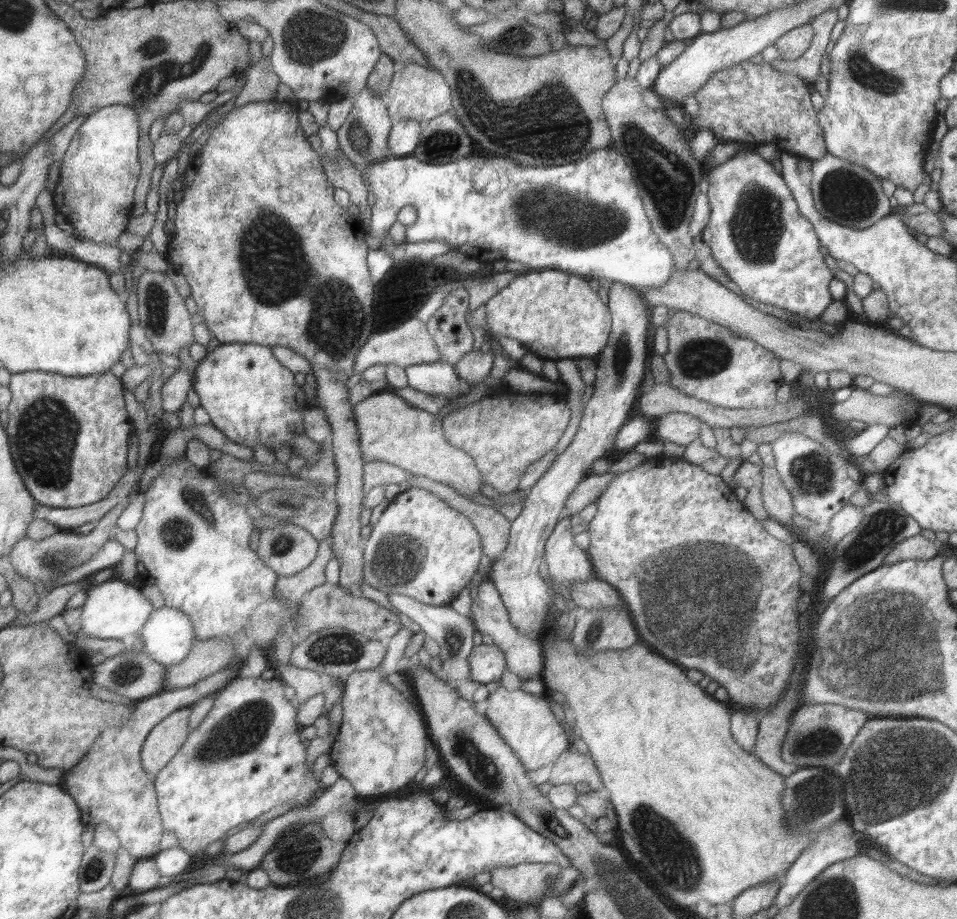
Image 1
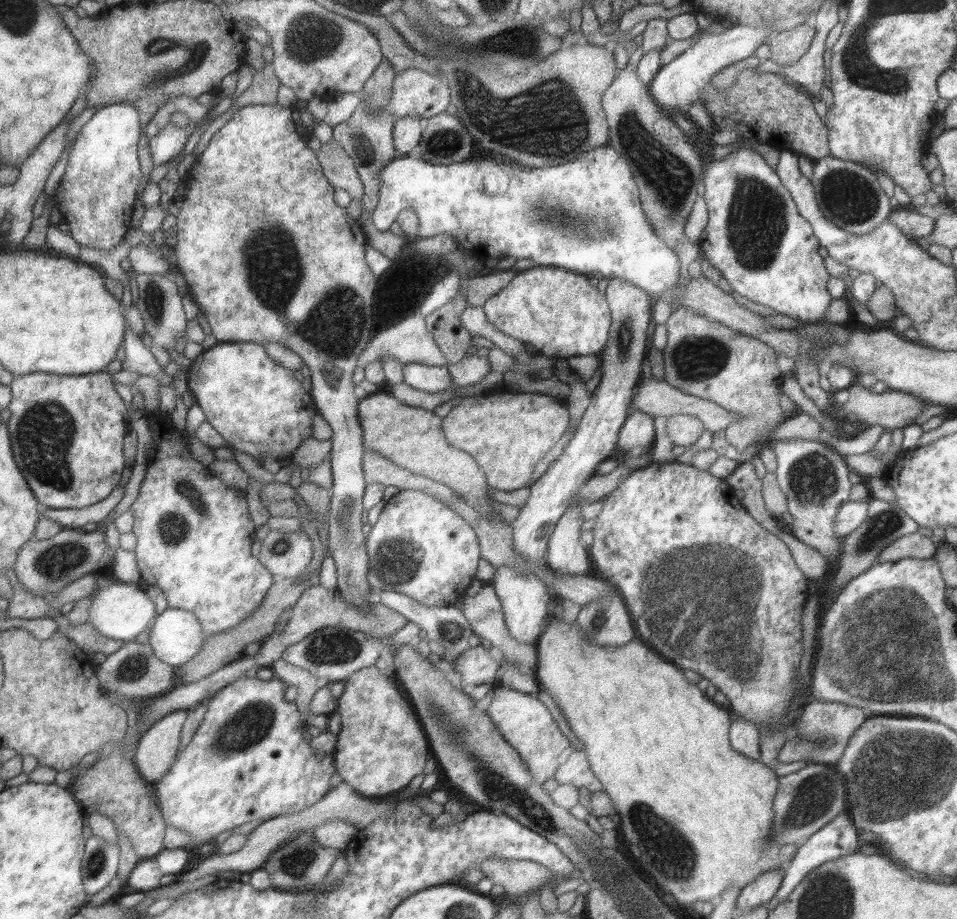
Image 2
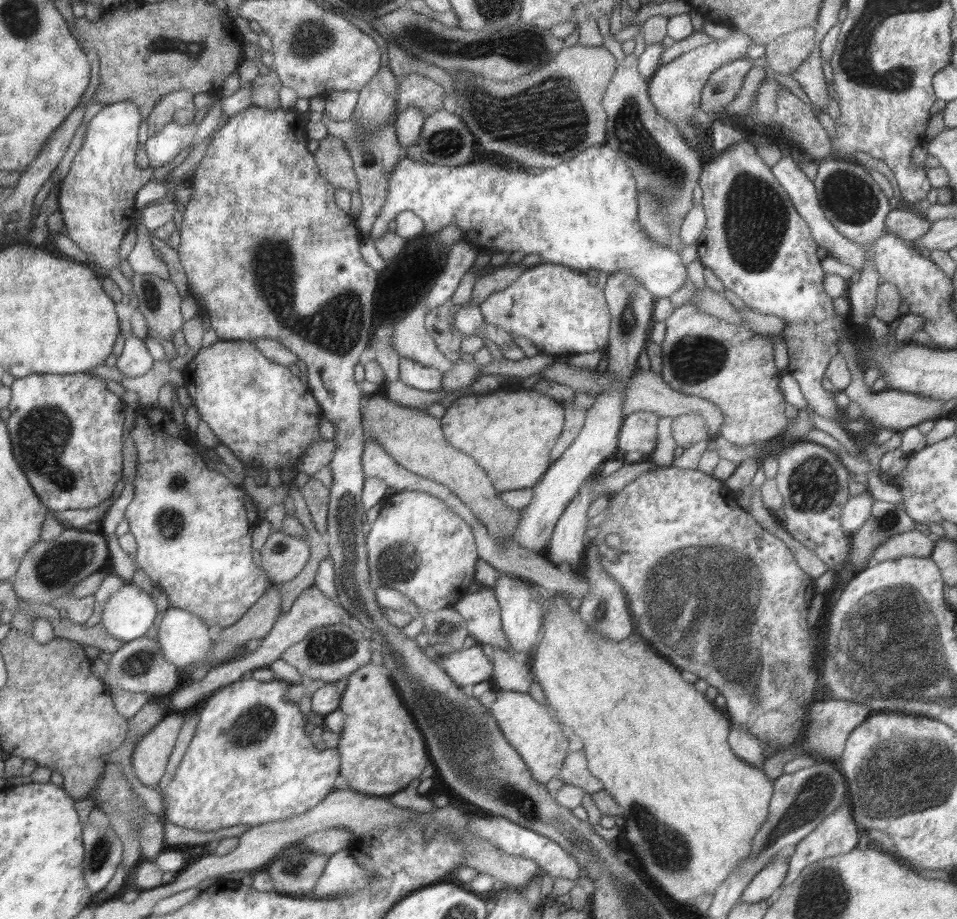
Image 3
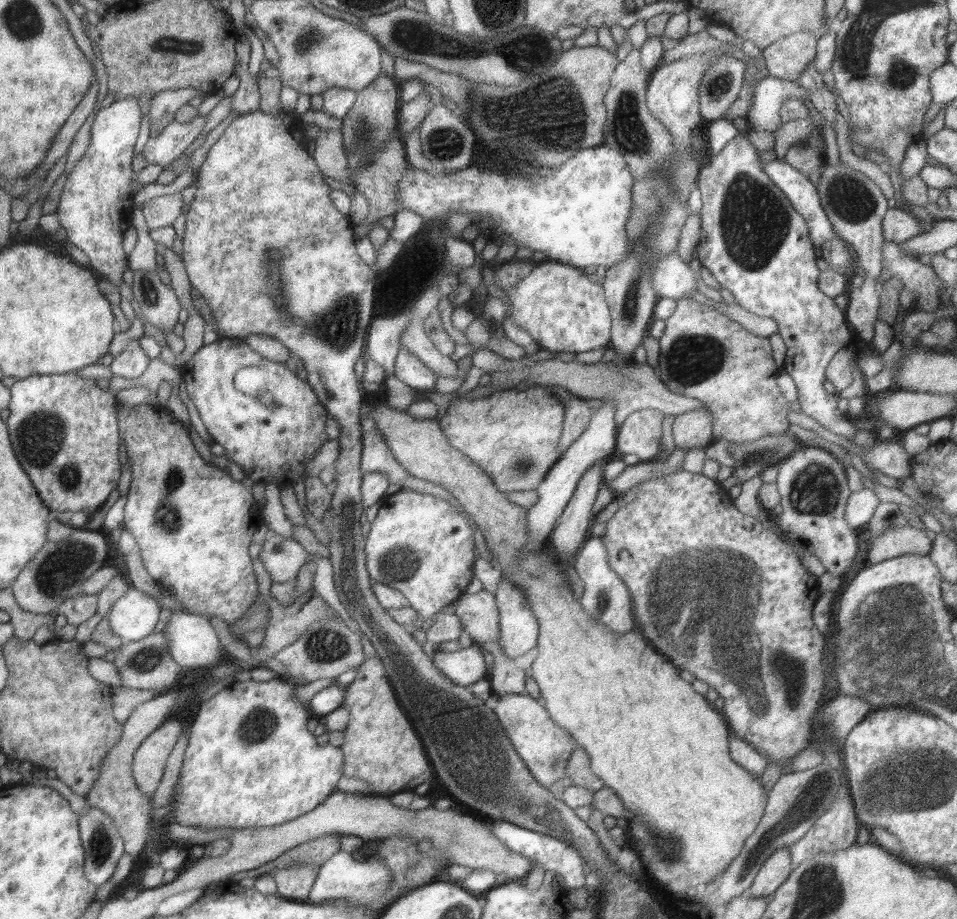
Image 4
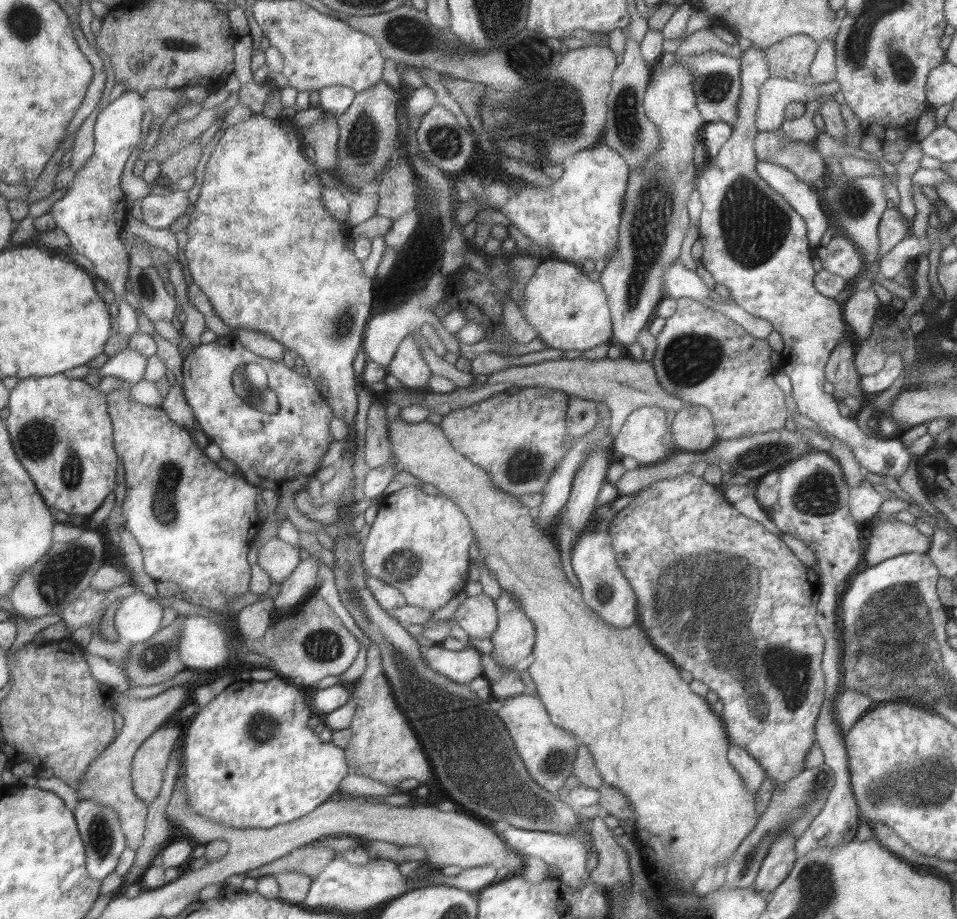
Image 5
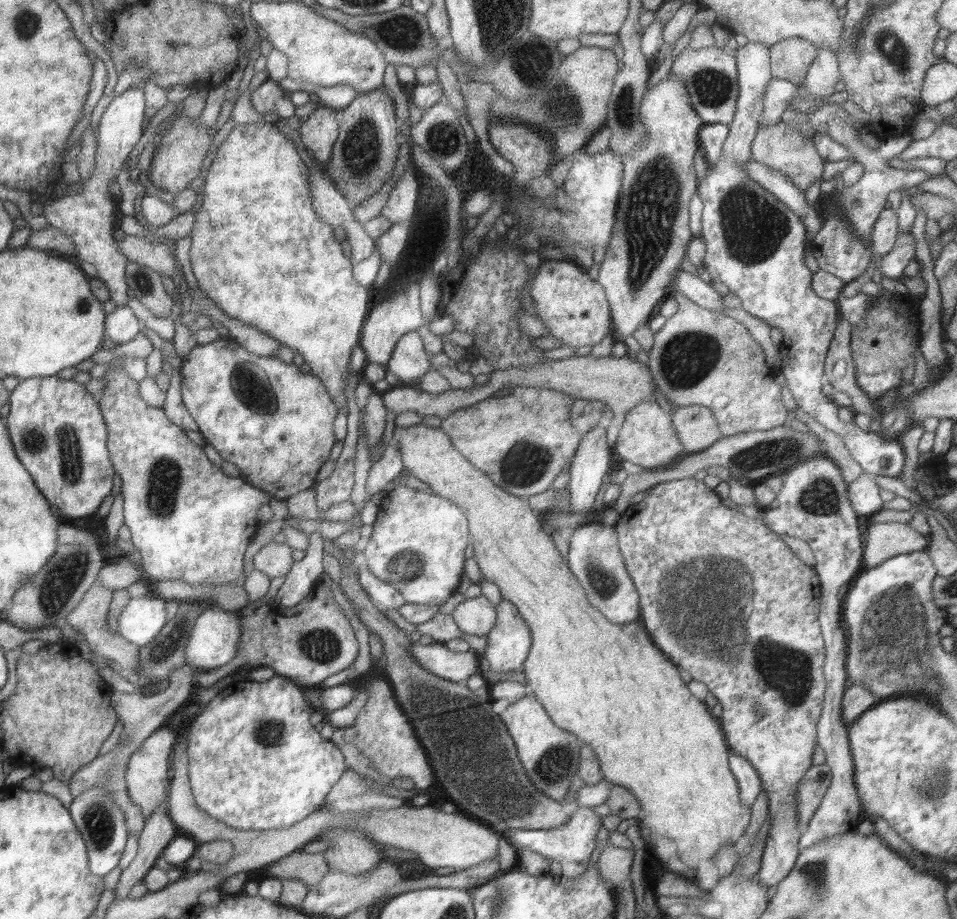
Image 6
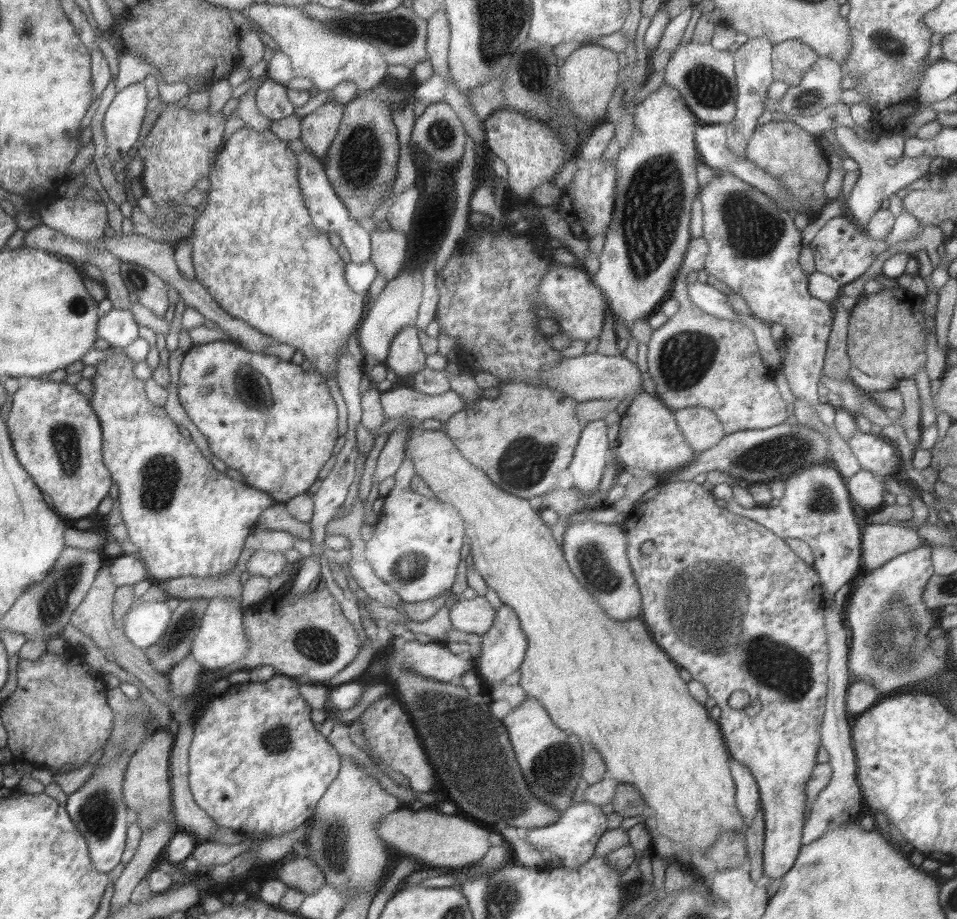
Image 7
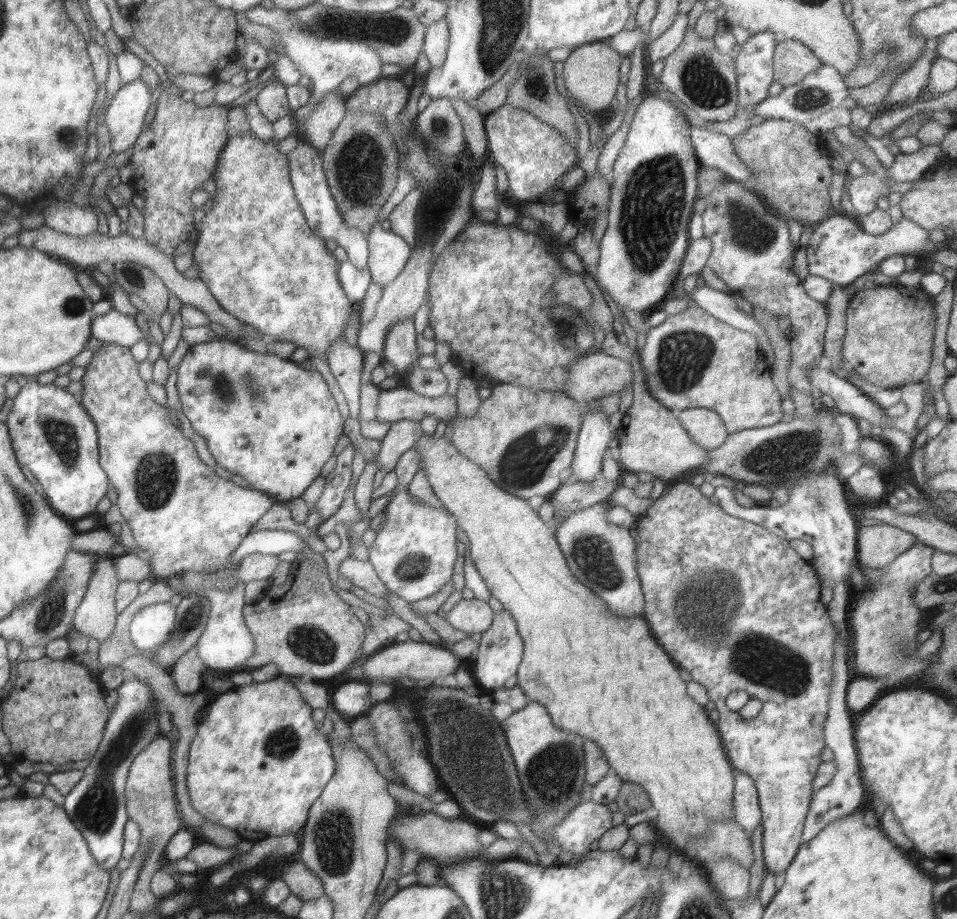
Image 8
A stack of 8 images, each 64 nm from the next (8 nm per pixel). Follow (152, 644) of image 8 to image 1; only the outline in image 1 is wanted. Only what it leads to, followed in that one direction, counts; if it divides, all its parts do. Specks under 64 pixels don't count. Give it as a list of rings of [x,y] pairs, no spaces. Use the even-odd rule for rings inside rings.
[[[111,577],[88,589],[83,606],[79,628],[82,634],[92,636],[92,638],[123,639],[126,641],[130,641],[139,634],[154,609],[150,599],[142,593],[139,584],[131,584]]]

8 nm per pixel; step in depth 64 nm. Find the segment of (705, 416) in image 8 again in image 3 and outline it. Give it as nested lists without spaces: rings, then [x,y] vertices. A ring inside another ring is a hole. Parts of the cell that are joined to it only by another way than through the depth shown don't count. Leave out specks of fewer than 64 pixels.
[[[694,413],[674,417],[671,432],[676,445],[684,450],[692,448],[706,437],[710,437],[704,418],[700,414]]]

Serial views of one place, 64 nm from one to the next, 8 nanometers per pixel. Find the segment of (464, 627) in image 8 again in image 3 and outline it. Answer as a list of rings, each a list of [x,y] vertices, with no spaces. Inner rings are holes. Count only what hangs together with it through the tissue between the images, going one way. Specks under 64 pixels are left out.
[[[481,586],[476,593],[466,593],[455,605],[466,620],[468,634],[480,644],[491,644],[510,651],[508,637],[502,630],[501,608],[493,588]]]

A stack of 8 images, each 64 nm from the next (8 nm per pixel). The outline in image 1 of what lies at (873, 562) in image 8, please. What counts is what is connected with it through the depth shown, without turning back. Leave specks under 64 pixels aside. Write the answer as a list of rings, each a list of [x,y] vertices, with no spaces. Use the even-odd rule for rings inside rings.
[[[918,533],[916,536],[906,538],[906,540],[902,540],[900,544],[894,546],[888,552],[888,556],[884,558],[884,563],[892,565],[909,559],[931,560],[940,554],[934,545],[934,541],[930,541]]]

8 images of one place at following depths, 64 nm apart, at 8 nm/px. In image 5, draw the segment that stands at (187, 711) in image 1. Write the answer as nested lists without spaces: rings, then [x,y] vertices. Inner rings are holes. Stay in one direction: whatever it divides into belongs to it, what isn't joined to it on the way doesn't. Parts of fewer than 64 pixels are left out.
[[[176,722],[162,725],[153,732],[136,751],[132,762],[132,787],[146,805],[156,799],[164,784],[170,755],[182,734]]]

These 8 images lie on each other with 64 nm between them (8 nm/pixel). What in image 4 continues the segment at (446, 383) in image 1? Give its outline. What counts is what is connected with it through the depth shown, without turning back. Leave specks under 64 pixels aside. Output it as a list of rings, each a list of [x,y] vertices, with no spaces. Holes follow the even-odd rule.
[[[404,346],[399,348],[396,364],[394,364],[394,374],[408,386],[427,392],[434,391],[436,378],[439,377]]]

